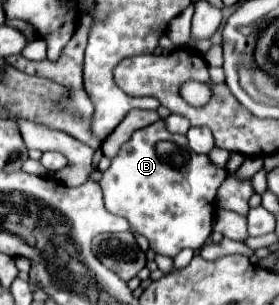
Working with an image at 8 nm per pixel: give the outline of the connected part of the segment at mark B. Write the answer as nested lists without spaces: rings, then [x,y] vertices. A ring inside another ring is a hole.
[[[159,119],[157,123],[137,129],[127,143],[121,145],[121,151],[111,159],[111,167],[103,173],[99,185],[103,189],[105,207],[121,215],[129,221],[131,233],[143,235],[151,249],[165,257],[175,257],[181,249],[199,249],[205,245],[207,237],[213,231],[213,213],[215,213],[215,193],[219,185],[225,181],[227,171],[219,169],[211,163],[207,155],[199,155],[195,151],[189,153],[187,137],[175,135],[167,129],[165,121]]]

